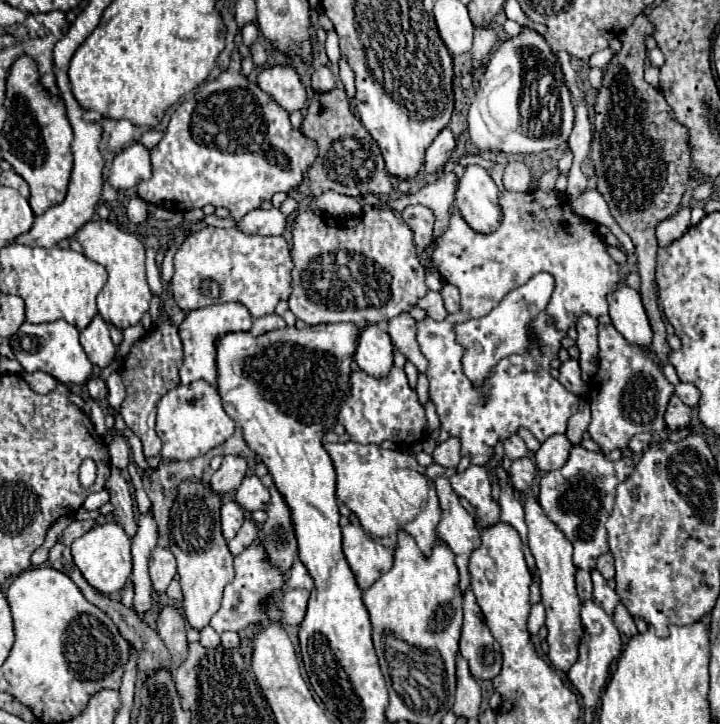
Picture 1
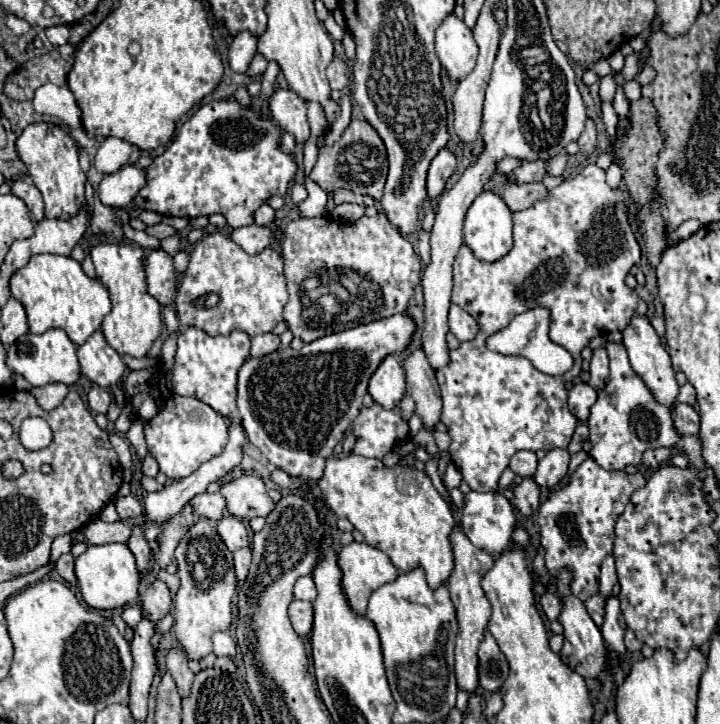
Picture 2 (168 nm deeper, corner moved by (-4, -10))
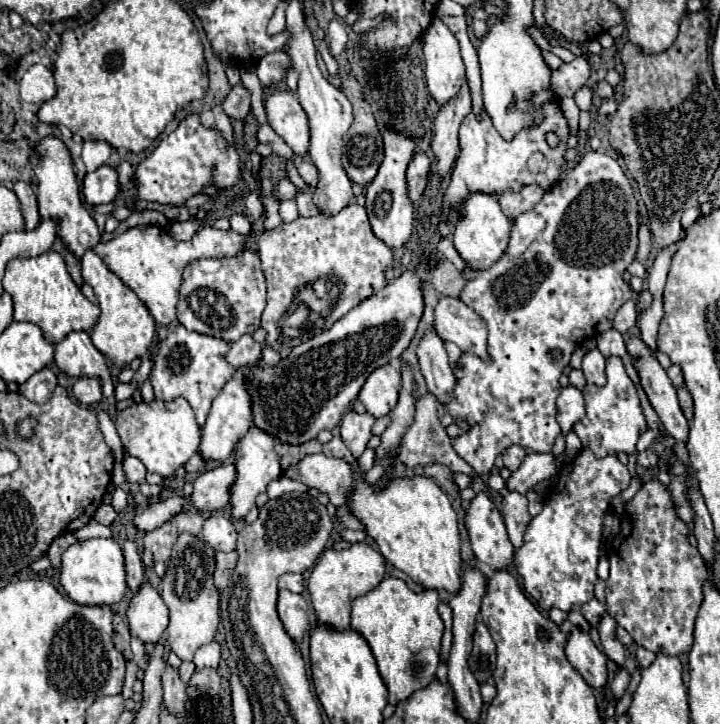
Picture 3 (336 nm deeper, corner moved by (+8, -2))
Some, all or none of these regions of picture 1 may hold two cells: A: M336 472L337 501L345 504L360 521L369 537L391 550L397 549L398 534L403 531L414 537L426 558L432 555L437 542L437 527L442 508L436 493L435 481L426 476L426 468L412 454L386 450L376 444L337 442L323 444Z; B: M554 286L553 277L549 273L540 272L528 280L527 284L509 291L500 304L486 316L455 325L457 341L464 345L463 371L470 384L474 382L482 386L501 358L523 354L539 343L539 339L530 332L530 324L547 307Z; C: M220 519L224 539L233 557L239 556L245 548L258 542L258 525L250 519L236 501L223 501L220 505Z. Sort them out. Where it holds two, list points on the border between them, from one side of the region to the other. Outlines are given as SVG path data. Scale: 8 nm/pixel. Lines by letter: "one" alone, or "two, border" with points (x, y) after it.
A: one
B: one
C: two, border (247, 515), (236, 533), (226, 540)

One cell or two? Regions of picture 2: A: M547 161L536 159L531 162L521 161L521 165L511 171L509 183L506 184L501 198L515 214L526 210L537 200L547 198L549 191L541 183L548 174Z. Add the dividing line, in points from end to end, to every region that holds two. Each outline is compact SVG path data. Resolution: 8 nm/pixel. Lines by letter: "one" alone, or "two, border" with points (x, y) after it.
A: two, border (510, 180), (515, 182), (540, 182)

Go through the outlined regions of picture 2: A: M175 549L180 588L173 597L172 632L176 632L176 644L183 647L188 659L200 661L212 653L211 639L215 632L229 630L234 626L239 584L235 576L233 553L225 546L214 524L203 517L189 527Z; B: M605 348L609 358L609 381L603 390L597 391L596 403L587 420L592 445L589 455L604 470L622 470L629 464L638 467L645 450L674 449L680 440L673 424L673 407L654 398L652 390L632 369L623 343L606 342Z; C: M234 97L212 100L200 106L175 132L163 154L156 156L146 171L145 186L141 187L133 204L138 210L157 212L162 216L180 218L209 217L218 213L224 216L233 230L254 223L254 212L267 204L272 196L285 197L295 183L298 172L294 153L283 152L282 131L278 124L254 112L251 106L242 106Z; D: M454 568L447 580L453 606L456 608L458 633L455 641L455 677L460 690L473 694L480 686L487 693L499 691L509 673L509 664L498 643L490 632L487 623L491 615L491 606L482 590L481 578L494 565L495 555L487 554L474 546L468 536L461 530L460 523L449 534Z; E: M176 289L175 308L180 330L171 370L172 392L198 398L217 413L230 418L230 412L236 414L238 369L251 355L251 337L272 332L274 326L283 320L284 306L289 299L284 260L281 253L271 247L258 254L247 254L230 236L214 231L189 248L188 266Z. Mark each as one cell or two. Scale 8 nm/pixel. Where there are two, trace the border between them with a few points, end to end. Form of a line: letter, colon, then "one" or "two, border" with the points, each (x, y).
A: one
B: one
C: one
D: two, border (486, 631), (482, 634), (482, 639), (476, 651), (479, 685)
E: two, border (180, 328), (194, 325), (212, 335), (227, 334), (234, 329), (241, 329), (251, 336)

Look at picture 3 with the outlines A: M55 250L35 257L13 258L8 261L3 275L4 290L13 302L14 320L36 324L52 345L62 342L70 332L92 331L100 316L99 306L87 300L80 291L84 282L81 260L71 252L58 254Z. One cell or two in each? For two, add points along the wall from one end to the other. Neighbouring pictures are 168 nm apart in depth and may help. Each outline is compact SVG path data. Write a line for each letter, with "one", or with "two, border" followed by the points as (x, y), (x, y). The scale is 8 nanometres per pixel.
A: two, border (63, 254), (62, 258), (65, 262), (65, 268), (69, 276), (80, 288)

